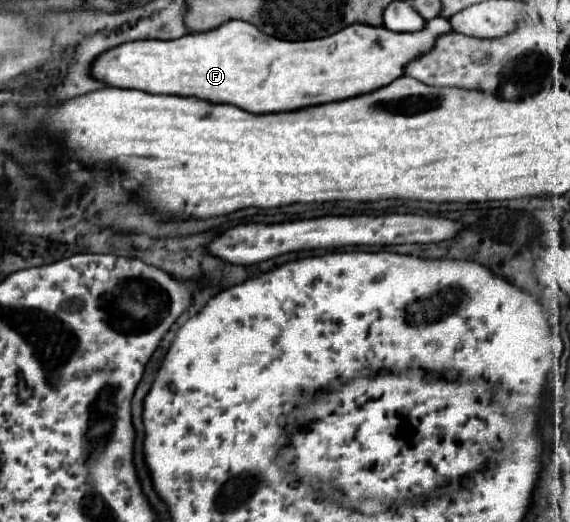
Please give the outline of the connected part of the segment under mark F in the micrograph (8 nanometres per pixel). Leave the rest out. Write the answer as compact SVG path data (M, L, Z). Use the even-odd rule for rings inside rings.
M432 18L428 20L426 28L420 32L390 32L384 26L370 28L366 24L354 24L344 28L332 36L318 38L318 40L302 40L302 42L282 42L278 38L270 38L252 24L242 20L230 20L220 28L210 32L192 32L184 34L176 40L138 40L114 46L102 56L98 56L92 66L90 74L98 82L116 88L136 88L148 94L172 94L172 96L186 96L198 98L210 104L234 104L246 112L282 112L282 108L306 108L306 104L326 104L330 100L344 100L350 96L358 96L362 92L378 90L398 76L404 74L404 66L434 44L432 40L438 34L450 32L448 18Z

